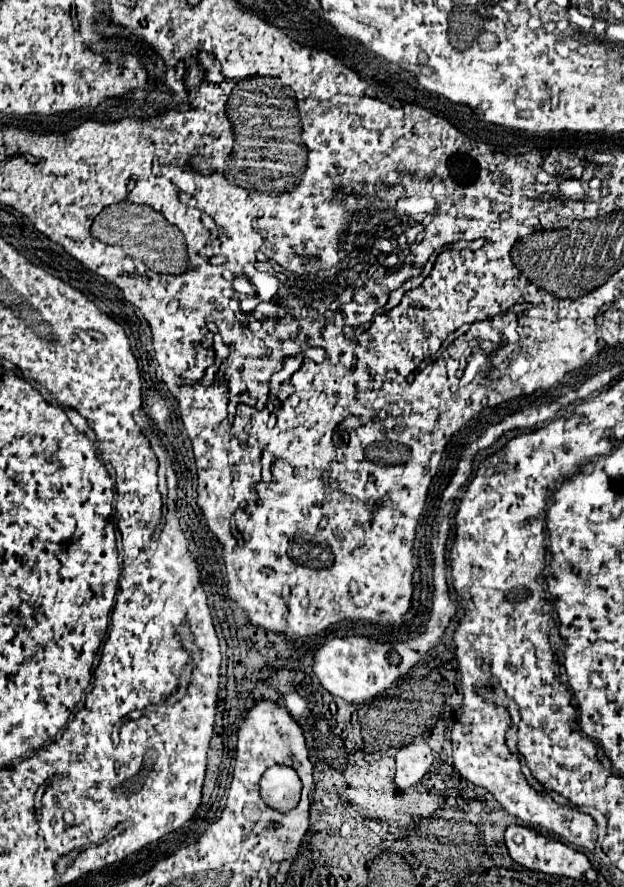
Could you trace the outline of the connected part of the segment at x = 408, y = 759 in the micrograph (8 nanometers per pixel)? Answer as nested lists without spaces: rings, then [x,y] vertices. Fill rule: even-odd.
[[[416,739],[396,753],[396,785],[398,787],[412,787],[416,785],[432,765],[432,749],[426,741]]]

